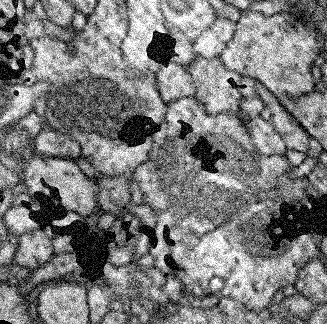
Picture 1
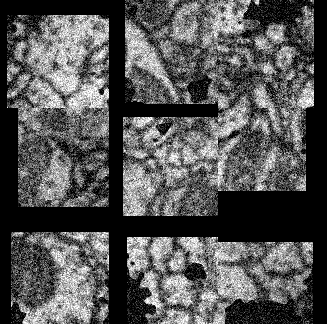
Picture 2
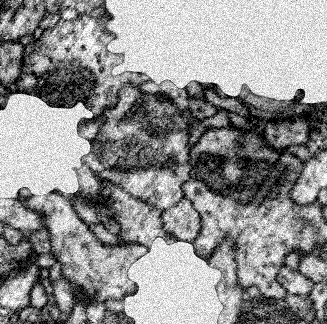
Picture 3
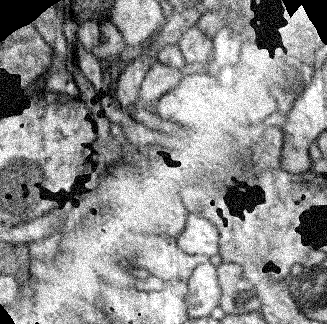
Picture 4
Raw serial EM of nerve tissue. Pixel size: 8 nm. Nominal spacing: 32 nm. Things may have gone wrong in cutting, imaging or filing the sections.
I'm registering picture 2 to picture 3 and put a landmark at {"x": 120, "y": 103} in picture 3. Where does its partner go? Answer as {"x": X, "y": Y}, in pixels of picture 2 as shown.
{"x": 297, "y": 176}

